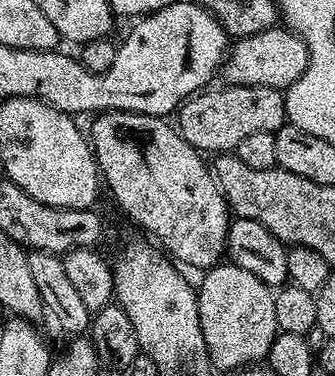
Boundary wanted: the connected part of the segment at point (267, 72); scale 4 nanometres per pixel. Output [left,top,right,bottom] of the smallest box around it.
[224,26,310,90]

